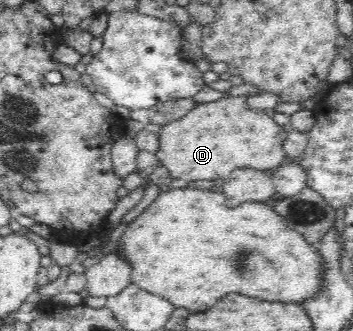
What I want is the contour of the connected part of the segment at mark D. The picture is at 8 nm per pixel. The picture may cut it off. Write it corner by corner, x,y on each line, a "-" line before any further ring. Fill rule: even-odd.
228,96
216,101
189,105
185,115
165,124
159,131
159,149
155,152
159,164
168,169
174,179
226,181
237,169
271,172
284,164
282,145
287,133
269,112
258,112
246,106
247,96

